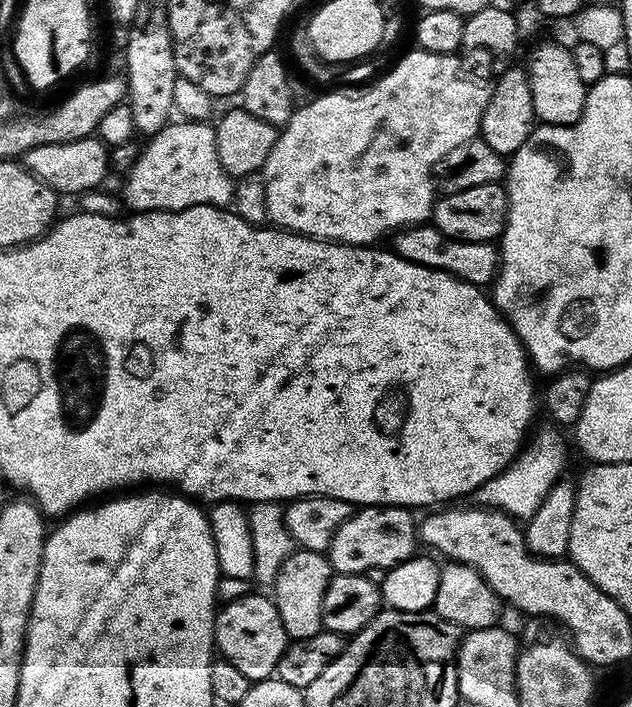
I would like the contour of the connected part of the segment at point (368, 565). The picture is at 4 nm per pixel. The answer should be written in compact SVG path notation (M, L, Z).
M370 504L357 507L352 516L346 518L346 522L342 522L342 526L338 526L328 547L326 555L333 573L363 576L375 573L375 568L380 568L379 570L396 568L413 559L417 555L416 548L418 549L418 520L417 517L412 516L415 515L409 509L399 508L393 504Z

